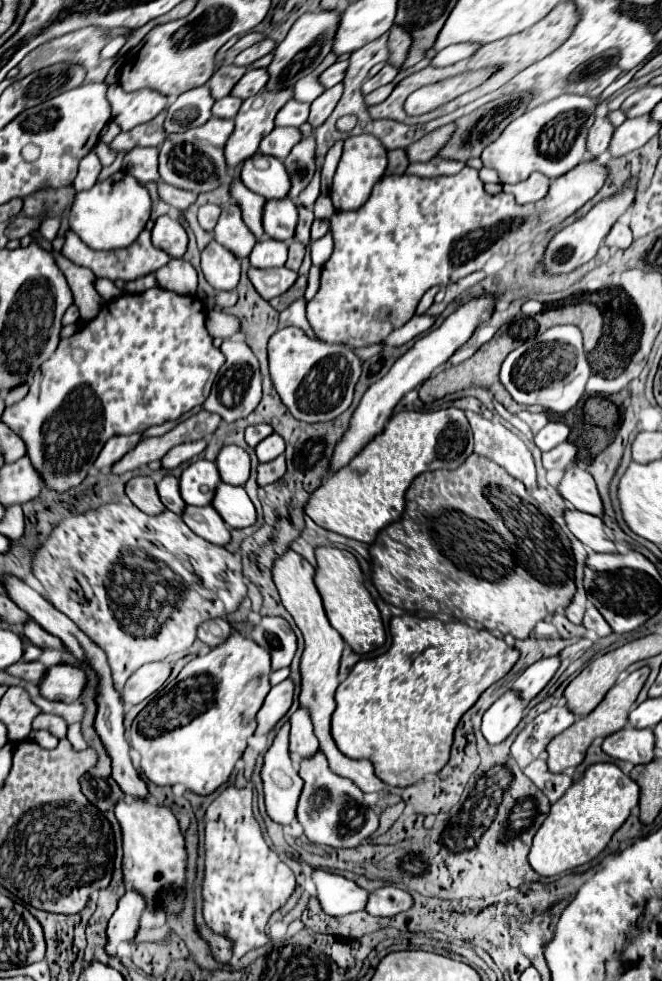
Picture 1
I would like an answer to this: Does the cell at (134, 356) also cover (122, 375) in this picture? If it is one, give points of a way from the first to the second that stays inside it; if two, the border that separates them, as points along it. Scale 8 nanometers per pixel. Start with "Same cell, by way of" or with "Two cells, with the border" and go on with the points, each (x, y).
Same cell, by way of (128, 365)

